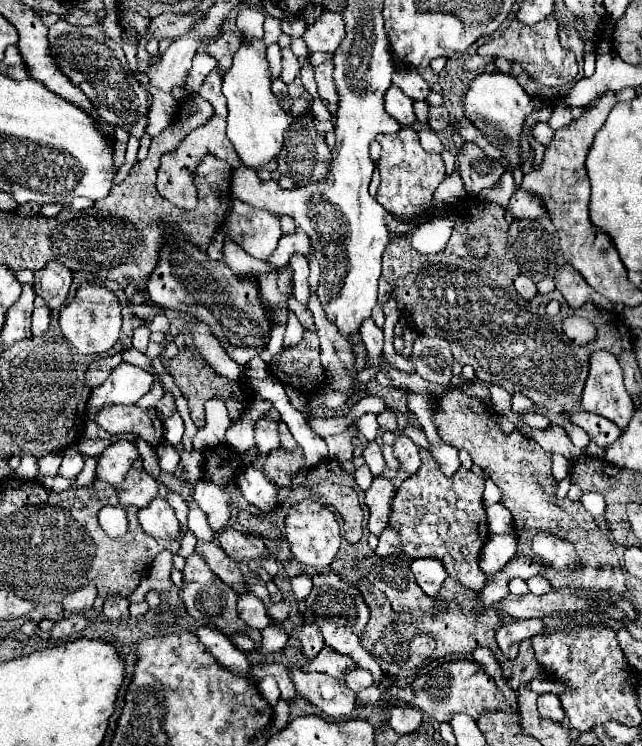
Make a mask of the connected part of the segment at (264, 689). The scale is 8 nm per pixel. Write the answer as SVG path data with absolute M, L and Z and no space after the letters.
M264 676L264 680L260 682L260 694L262 694L272 706L276 706L276 702L278 702L278 698L280 698L280 690L278 690L278 684L276 684L276 680L274 680L272 676Z

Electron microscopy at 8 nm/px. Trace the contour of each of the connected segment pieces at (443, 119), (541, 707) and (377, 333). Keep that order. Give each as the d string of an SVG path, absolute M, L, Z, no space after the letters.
M438 106L438 108L430 108L428 110L428 122L430 122L430 128L434 132L440 132L440 130L448 130L452 126L450 122L450 114L448 114L448 108L446 106Z
M542 694L538 698L538 712L542 714L542 718L550 718L552 722L562 722L564 720L562 706L558 706L558 696L556 694Z
M372 318L364 320L364 324L360 326L360 338L364 340L366 350L368 350L366 358L368 358L368 360L380 358L382 346L384 346L384 334L382 334L382 330L372 322Z

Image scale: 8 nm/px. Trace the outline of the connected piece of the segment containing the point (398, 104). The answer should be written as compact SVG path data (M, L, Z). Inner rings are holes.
M390 86L386 92L386 112L394 116L402 126L414 126L416 114L414 114L414 100L408 98L398 86Z

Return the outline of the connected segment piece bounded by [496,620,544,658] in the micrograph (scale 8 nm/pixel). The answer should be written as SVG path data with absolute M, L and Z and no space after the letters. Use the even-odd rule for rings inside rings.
M510 620L498 628L496 640L506 658L516 658L518 644L538 632L544 632L542 620Z

